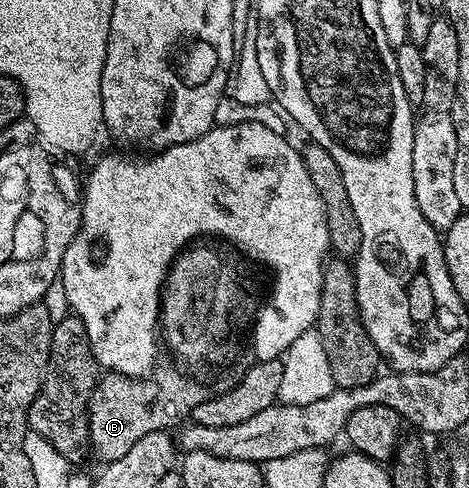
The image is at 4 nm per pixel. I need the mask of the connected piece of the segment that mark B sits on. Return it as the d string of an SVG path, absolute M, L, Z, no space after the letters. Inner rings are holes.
M178 370L158 371L151 371L141 378L106 374L92 390L90 400L86 404L88 448L90 452L94 451L102 462L124 458L124 454L128 454L128 450L132 450L132 446L136 446L136 442L144 438L144 434L174 430L174 427L177 429L183 422L189 421L196 406L200 406L204 398L202 384L198 381L201 379L191 378Z

